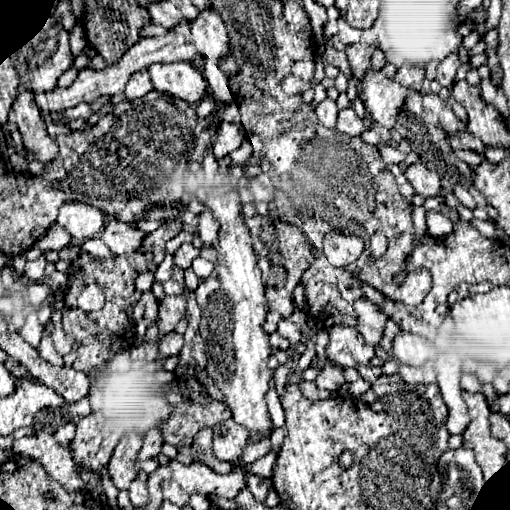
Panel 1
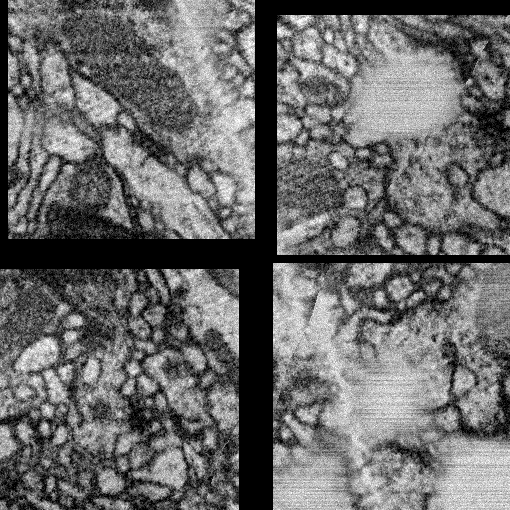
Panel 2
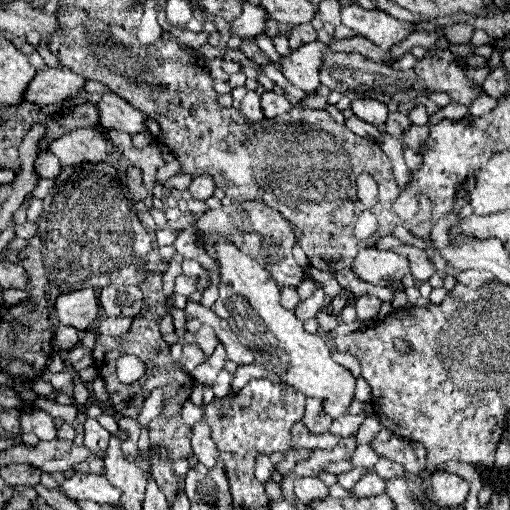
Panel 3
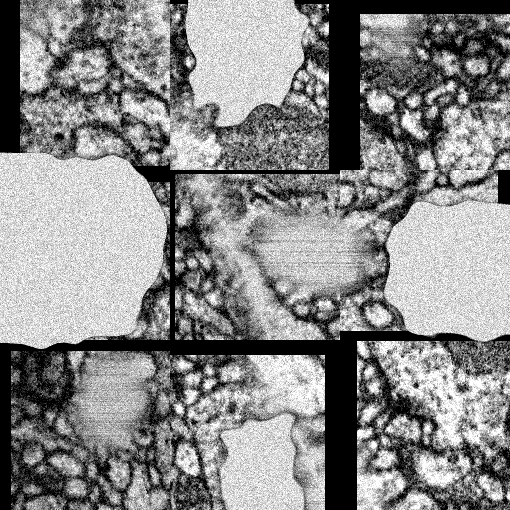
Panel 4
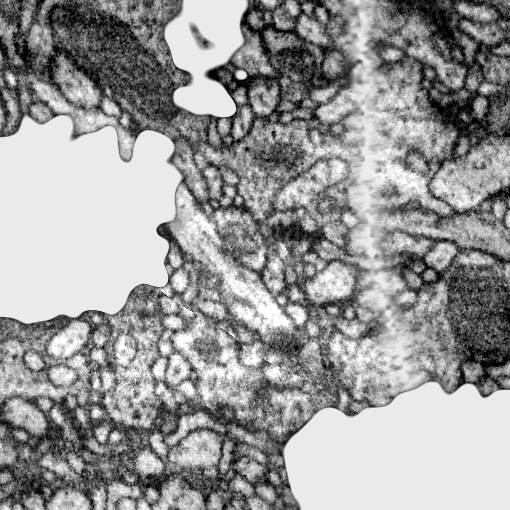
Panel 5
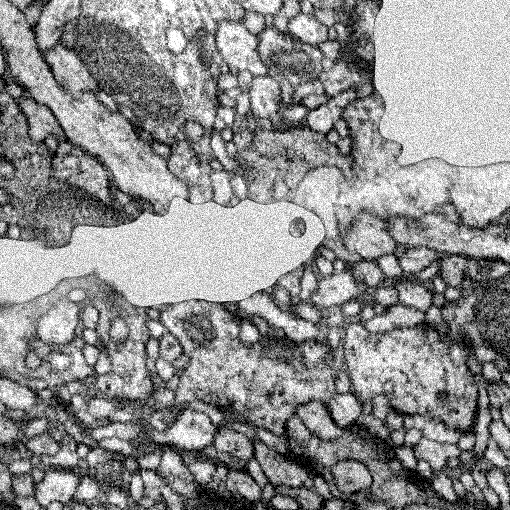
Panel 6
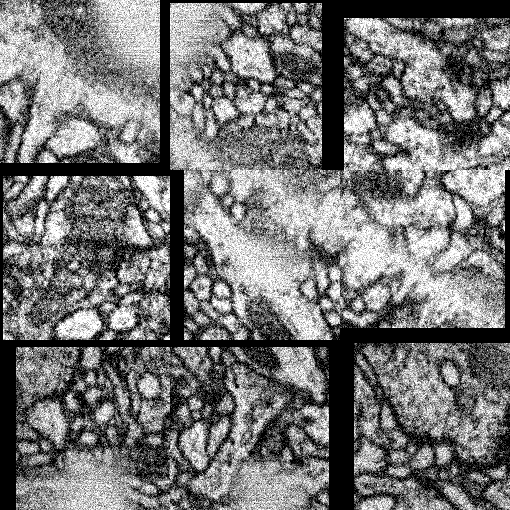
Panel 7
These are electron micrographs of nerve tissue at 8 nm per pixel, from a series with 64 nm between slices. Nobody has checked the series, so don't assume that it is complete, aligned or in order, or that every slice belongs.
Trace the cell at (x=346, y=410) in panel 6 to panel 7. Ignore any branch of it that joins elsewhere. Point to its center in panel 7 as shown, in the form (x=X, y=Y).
(x=317, y=421)

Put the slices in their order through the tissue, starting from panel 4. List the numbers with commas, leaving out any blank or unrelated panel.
4, 3, 1, 7, 2, 5, 6

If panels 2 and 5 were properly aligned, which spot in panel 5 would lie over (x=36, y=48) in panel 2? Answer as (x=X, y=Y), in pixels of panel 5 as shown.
(x=23, y=39)

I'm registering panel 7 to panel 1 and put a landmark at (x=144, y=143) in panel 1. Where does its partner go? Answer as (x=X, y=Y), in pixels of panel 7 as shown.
(x=96, y=224)

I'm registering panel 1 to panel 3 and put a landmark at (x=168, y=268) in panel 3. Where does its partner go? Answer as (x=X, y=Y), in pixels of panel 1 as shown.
(x=183, y=235)

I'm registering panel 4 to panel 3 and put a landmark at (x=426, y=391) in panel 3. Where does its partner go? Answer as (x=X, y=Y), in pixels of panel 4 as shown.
(x=432, y=368)

